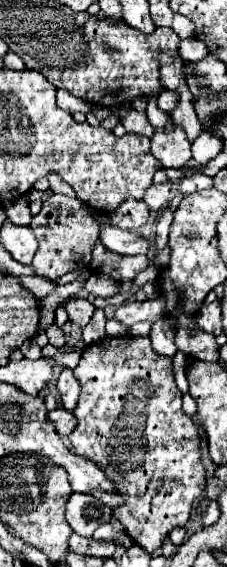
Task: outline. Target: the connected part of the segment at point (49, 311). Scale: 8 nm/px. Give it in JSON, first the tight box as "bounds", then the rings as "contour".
{"bounds":[40,280,84,330],"contour":[[[76,280],[72,284],[64,284],[64,286],[56,286],[42,302],[40,302],[40,328],[46,330],[54,324],[56,320],[56,308],[60,306],[60,302],[64,302],[64,298],[70,298],[70,296],[78,296],[82,292],[82,284],[84,280]]]}

